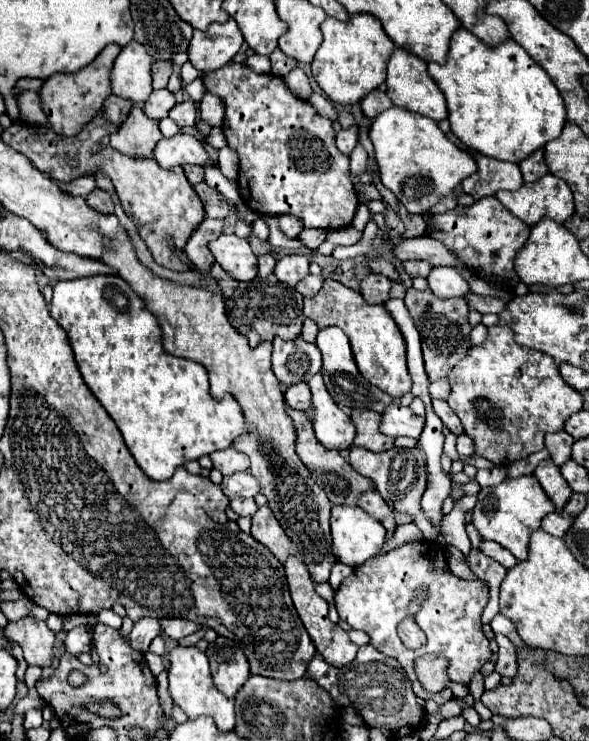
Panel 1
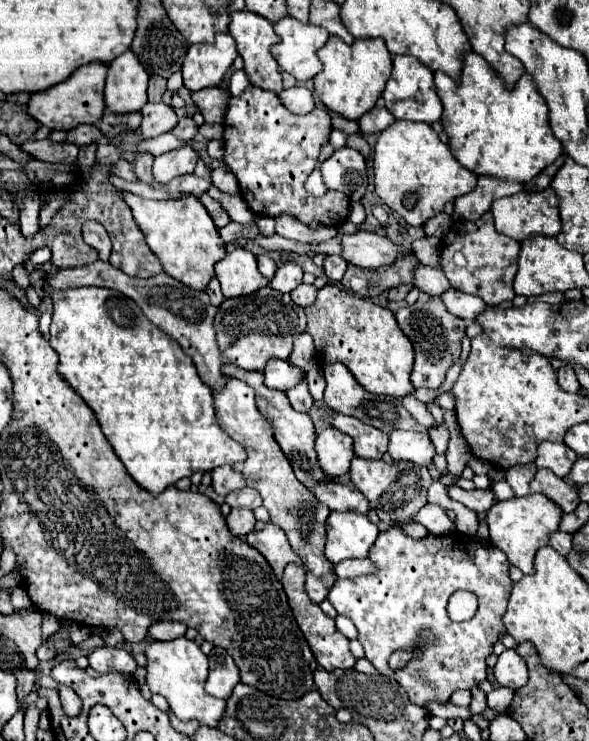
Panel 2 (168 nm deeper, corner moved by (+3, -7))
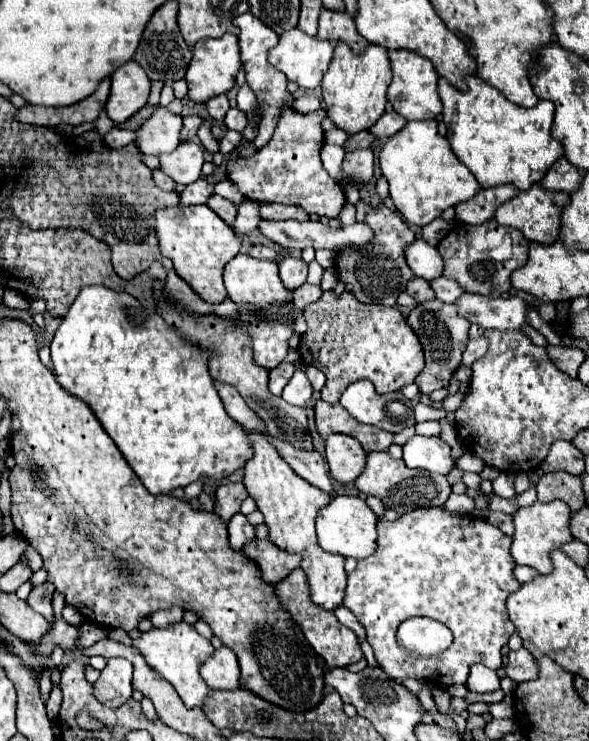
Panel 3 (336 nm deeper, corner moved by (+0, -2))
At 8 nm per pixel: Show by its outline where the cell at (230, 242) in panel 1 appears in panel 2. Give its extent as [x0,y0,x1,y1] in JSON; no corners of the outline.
[216,248,270,298]

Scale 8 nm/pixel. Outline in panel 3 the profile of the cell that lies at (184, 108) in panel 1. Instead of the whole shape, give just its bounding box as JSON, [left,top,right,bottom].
[181,115,201,141]

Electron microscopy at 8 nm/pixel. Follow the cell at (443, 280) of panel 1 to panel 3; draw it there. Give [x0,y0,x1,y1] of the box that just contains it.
[405,239,443,281]

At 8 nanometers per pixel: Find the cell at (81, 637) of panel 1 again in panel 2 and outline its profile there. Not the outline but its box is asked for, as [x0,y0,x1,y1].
[88,646,136,676]

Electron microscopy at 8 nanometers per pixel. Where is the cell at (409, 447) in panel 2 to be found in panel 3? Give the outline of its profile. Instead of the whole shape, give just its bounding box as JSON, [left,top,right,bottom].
[403,435,455,475]

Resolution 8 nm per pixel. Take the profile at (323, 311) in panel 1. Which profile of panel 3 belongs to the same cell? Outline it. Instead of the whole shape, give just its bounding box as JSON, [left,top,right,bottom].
[299,291,425,403]

